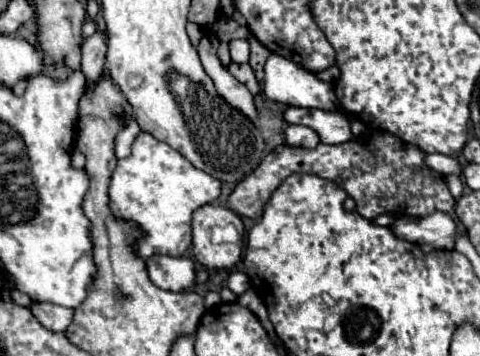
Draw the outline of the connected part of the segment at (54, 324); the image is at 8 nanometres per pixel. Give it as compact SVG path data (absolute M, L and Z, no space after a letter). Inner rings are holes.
M33 302L31 312L51 332L65 332L73 320L73 310L49 302Z

